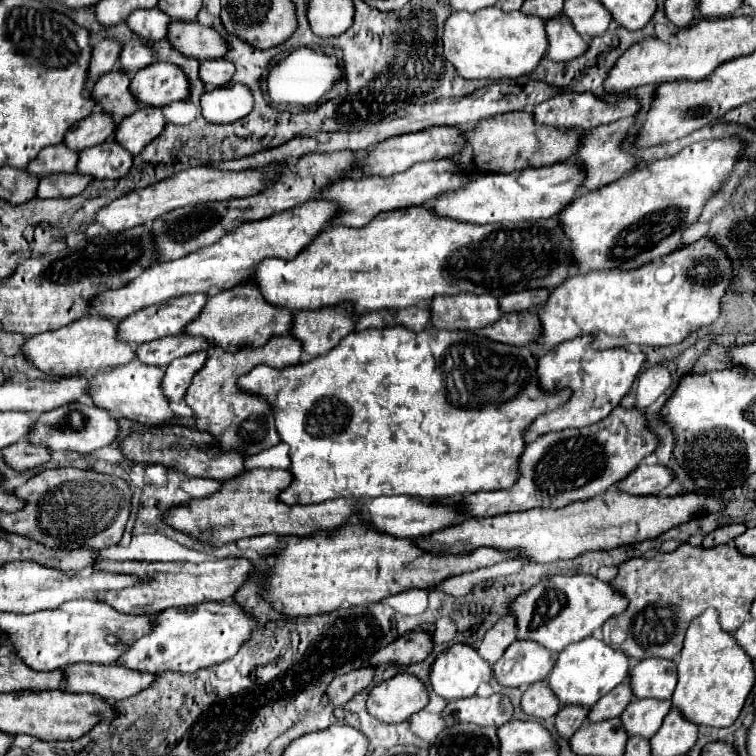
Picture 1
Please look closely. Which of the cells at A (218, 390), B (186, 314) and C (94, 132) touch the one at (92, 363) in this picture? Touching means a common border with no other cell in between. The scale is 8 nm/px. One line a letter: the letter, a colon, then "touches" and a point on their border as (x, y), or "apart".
A: apart
B: touches (120, 338)
C: apart

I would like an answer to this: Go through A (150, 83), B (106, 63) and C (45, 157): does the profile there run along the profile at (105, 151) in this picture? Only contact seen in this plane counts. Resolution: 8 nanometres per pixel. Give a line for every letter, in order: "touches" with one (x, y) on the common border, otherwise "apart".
A: apart
B: apart
C: touches (75, 162)

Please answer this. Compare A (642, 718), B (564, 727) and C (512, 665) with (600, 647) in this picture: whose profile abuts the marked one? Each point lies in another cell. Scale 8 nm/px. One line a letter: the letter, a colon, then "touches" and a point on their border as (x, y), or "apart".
A: apart
B: touches (576, 705)
C: touches (552, 667)

